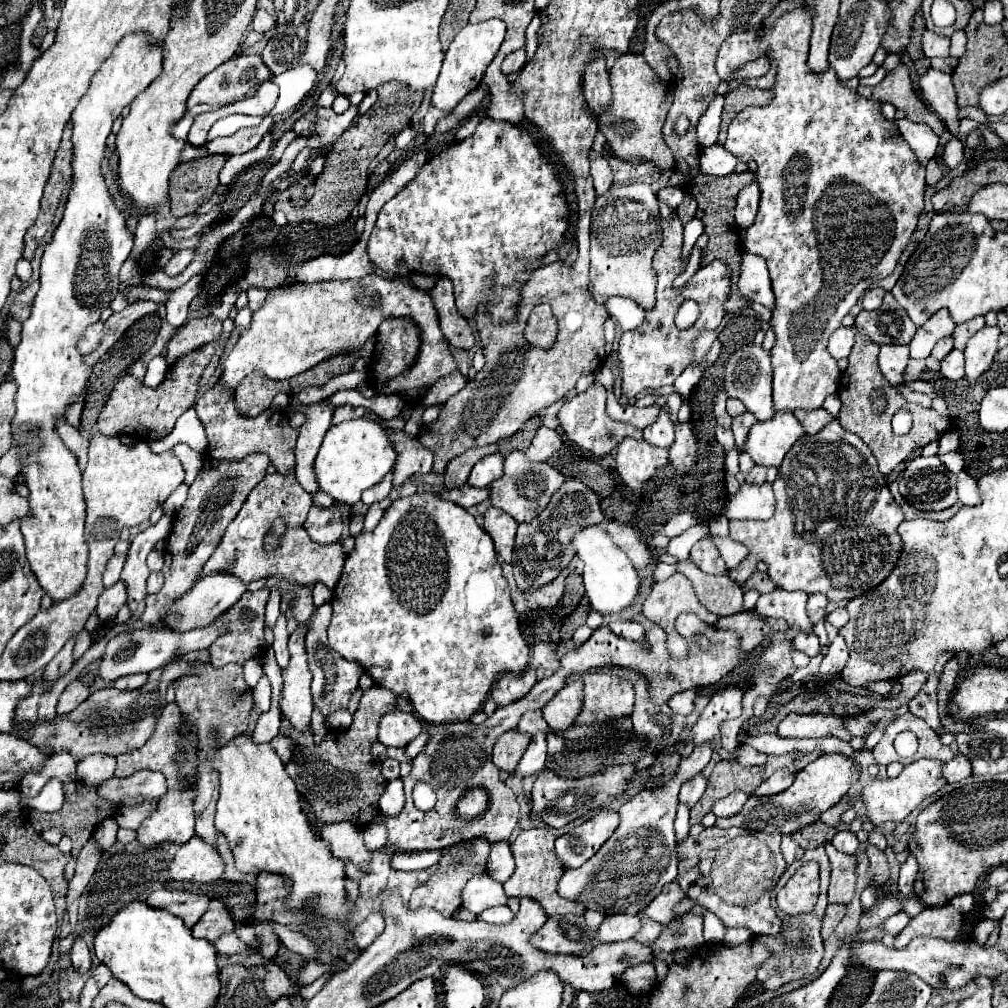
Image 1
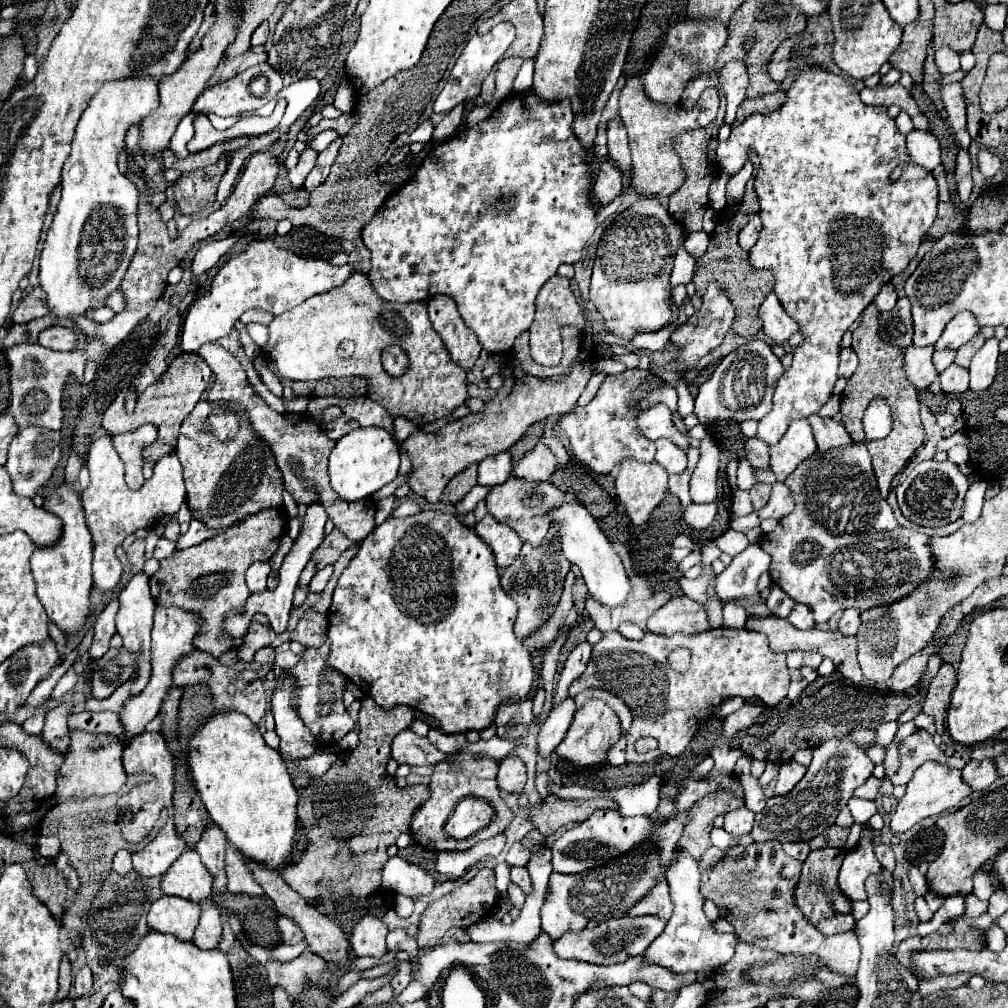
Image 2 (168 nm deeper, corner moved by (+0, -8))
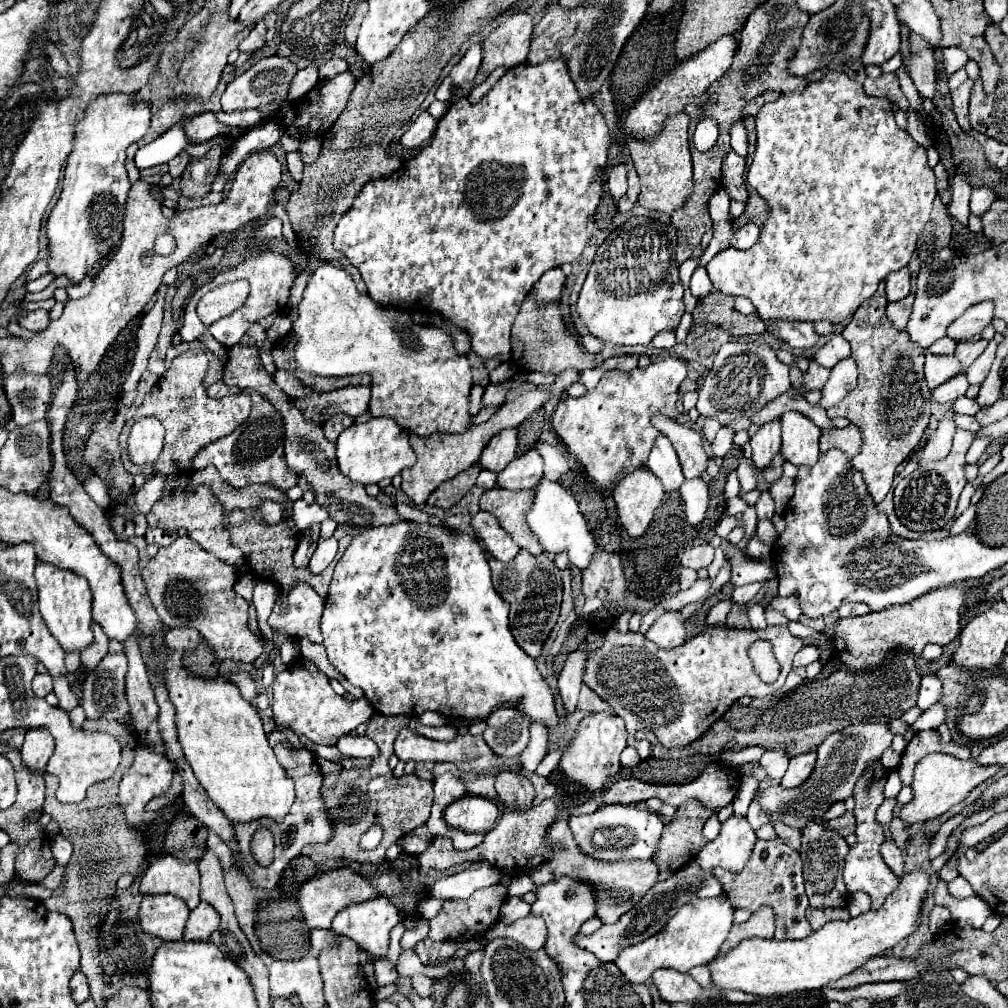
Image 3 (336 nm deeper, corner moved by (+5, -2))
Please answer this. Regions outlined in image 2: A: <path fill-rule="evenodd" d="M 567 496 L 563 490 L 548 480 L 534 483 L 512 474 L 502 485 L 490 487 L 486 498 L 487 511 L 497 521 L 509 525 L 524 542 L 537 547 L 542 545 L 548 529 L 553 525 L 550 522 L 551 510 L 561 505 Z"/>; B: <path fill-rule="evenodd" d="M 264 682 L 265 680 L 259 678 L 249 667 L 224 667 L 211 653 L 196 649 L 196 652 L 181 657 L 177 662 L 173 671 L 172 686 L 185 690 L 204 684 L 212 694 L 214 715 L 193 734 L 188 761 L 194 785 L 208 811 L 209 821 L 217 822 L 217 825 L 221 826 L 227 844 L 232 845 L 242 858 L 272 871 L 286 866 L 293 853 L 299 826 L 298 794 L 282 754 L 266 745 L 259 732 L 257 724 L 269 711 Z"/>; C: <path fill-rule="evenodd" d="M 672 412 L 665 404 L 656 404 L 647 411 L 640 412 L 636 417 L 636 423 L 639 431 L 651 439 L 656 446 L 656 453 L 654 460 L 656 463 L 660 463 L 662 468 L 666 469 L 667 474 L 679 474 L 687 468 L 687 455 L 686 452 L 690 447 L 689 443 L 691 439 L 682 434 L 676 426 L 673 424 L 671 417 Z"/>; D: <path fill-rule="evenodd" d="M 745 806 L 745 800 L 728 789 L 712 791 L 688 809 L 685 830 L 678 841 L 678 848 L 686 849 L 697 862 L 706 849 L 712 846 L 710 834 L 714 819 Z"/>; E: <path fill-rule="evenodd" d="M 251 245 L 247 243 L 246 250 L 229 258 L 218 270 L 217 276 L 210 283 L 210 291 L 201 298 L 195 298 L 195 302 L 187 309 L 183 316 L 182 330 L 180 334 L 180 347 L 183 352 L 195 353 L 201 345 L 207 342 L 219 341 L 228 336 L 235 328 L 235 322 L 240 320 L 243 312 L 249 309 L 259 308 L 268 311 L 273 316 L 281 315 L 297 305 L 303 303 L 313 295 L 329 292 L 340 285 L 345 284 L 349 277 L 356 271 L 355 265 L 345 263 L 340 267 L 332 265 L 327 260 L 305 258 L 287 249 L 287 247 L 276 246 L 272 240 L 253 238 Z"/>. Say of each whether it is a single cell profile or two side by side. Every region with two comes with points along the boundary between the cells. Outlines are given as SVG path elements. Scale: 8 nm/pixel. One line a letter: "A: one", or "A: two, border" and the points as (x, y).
A: one
B: two, border (214, 714), (225, 713), (230, 710), (242, 712), (256, 725)
C: two, border (653, 441), (657, 437), (665, 437), (686, 451)
D: one
E: one

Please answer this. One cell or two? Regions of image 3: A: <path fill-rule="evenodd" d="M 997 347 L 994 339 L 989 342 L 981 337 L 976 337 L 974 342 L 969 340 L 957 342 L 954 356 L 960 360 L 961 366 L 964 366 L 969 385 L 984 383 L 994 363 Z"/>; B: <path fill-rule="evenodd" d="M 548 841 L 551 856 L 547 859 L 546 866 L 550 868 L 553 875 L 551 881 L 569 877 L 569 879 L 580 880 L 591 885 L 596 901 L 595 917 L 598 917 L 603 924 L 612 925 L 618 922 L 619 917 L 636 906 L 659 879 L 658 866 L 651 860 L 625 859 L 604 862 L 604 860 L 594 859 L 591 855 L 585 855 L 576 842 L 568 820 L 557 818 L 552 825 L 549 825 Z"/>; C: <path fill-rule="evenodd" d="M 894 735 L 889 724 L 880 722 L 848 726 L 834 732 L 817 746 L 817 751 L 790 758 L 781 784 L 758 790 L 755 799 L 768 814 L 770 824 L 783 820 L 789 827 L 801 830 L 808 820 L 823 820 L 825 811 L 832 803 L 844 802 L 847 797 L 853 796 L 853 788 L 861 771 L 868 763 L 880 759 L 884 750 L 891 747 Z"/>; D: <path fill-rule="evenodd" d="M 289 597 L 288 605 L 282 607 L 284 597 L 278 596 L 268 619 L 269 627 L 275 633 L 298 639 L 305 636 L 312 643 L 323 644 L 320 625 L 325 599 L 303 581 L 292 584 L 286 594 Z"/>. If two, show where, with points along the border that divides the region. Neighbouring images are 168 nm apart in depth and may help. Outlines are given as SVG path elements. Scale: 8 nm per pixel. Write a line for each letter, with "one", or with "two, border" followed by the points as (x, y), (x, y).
A: two, border (989, 342), (983, 351), (965, 368)
B: one
C: two, border (817, 751), (814, 770), (804, 782), (792, 788), (780, 785)
D: one

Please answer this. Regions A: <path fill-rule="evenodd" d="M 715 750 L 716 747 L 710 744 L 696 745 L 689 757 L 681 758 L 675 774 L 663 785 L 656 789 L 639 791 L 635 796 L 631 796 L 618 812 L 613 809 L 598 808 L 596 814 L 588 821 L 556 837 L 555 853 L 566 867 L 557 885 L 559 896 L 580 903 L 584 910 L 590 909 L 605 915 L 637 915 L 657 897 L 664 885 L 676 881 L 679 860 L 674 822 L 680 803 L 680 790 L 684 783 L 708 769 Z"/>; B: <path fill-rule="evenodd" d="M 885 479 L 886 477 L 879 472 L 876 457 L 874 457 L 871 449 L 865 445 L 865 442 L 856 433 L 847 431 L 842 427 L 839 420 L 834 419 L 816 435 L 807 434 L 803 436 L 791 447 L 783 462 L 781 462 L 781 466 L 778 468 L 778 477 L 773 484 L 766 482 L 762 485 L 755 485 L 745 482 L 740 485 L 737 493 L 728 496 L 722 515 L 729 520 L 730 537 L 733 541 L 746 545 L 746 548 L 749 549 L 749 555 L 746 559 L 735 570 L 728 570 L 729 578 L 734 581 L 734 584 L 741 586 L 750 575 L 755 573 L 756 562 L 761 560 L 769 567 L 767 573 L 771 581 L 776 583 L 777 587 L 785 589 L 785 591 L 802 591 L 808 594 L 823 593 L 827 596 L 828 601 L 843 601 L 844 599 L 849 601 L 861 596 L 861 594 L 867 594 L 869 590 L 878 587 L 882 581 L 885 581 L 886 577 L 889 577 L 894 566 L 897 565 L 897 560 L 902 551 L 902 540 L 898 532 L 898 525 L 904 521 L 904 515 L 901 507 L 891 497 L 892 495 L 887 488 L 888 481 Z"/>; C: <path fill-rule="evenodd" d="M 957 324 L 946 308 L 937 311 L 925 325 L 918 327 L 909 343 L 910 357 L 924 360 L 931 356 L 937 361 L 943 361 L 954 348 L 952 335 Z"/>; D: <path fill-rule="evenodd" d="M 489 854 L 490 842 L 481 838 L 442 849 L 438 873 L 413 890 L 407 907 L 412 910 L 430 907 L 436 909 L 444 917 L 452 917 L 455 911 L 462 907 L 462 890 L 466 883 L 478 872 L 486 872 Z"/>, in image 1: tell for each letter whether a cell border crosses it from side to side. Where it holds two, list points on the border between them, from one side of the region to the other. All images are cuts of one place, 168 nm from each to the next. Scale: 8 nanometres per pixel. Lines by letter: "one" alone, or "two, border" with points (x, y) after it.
A: two, border (618, 811), (619, 822), (616, 829), (600, 847), (580, 865), (574, 868), (566, 868)
B: two, border (772, 484), (771, 488), (775, 507), (771, 516), (766, 519), (729, 520)
C: two, border (951, 336), (941, 338), (934, 345), (930, 355)
D: one

